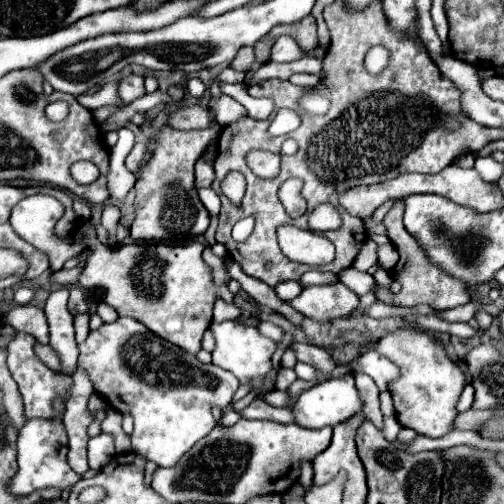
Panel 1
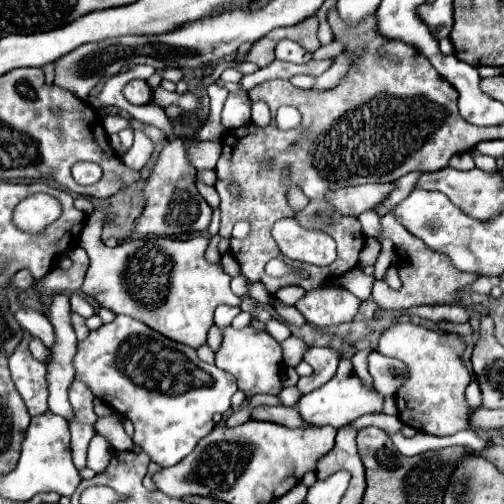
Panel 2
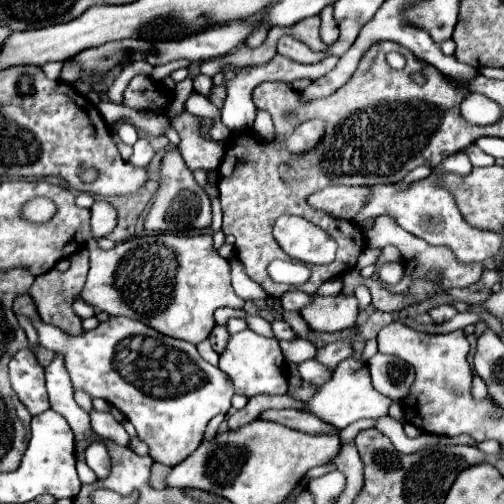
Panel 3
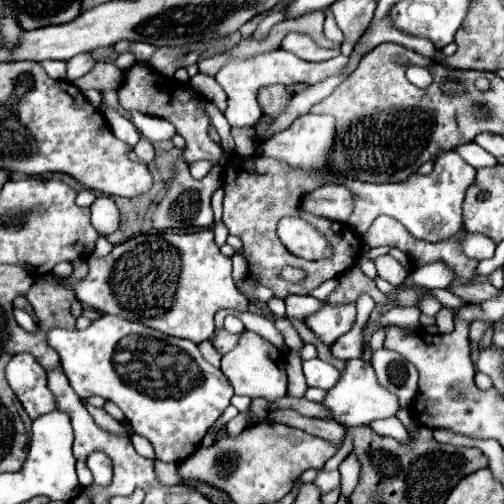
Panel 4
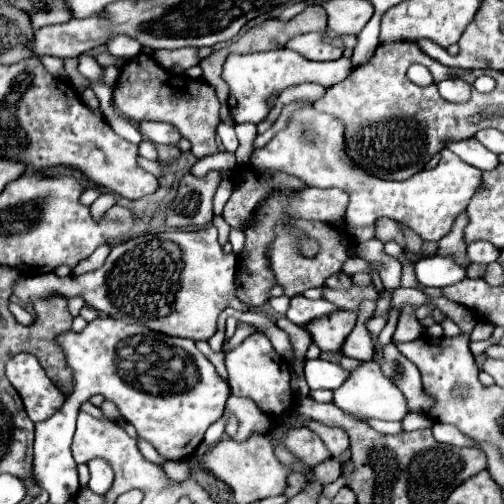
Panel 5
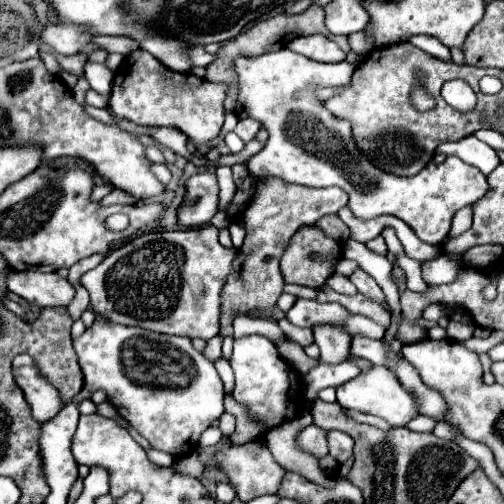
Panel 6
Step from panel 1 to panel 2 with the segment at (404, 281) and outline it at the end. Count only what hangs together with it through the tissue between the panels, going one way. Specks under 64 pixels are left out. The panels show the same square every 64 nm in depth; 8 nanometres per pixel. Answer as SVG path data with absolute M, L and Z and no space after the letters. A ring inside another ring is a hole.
M384 214L380 218L380 234L376 236L376 240L378 242L390 240L396 246L396 252L398 252L396 266L398 266L400 280L402 280L400 290L393 290L384 280L374 280L372 300L382 310L406 310L406 308L422 306L422 304L430 304L430 306L450 304L458 290L462 290L464 286L478 280L478 276L474 272L460 272L458 268L452 268L452 262L444 254L430 250L420 238L416 238L408 230L404 230L400 226L400 222L396 220L396 216L392 216L392 214Z

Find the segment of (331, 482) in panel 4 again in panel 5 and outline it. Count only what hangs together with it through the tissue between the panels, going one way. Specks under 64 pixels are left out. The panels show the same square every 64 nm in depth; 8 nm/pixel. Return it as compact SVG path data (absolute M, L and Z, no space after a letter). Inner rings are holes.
M330 458L330 460L324 460L324 462L320 462L316 468L314 468L314 472L316 472L316 476L318 476L318 480L322 482L322 484L328 484L328 482L334 482L338 476L340 476L340 462L336 462L334 458Z

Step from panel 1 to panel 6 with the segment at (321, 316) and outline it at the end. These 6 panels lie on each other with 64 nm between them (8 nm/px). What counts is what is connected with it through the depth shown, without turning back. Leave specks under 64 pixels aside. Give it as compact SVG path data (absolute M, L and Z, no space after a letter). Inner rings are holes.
M316 326L314 340L320 348L320 362L340 364L350 356L350 336L334 326Z

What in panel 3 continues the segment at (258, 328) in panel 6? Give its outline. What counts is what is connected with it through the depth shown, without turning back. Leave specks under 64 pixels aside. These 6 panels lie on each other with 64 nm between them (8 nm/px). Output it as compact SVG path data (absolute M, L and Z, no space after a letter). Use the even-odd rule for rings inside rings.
M214 326L214 330L212 330L212 334L210 334L208 340L210 340L212 348L214 348L218 354L222 354L222 352L226 350L226 346L228 346L230 332L226 330L226 326Z

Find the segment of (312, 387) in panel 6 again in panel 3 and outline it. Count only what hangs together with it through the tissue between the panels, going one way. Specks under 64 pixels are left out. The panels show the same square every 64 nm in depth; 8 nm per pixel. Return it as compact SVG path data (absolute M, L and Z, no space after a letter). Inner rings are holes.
M306 360L306 362L298 364L298 370L300 370L302 378L314 386L322 386L332 378L332 370L324 364L320 364L318 360Z

